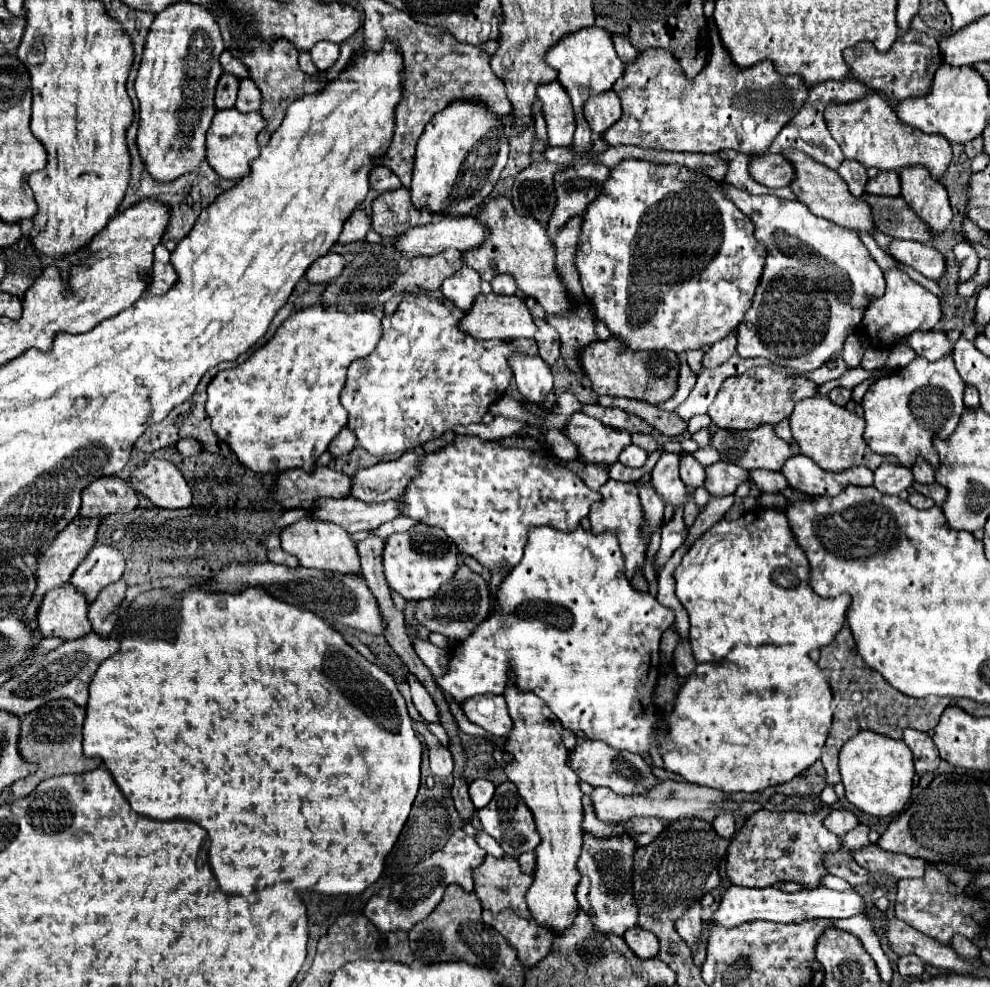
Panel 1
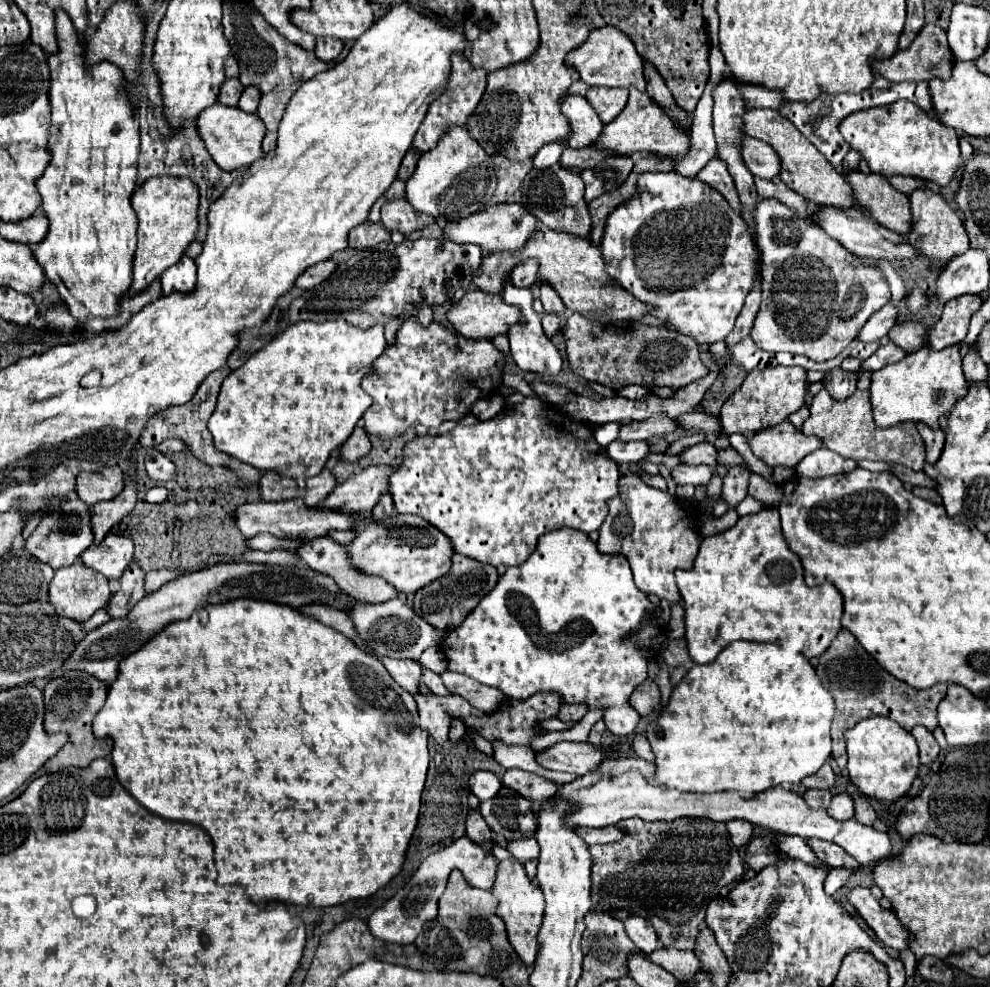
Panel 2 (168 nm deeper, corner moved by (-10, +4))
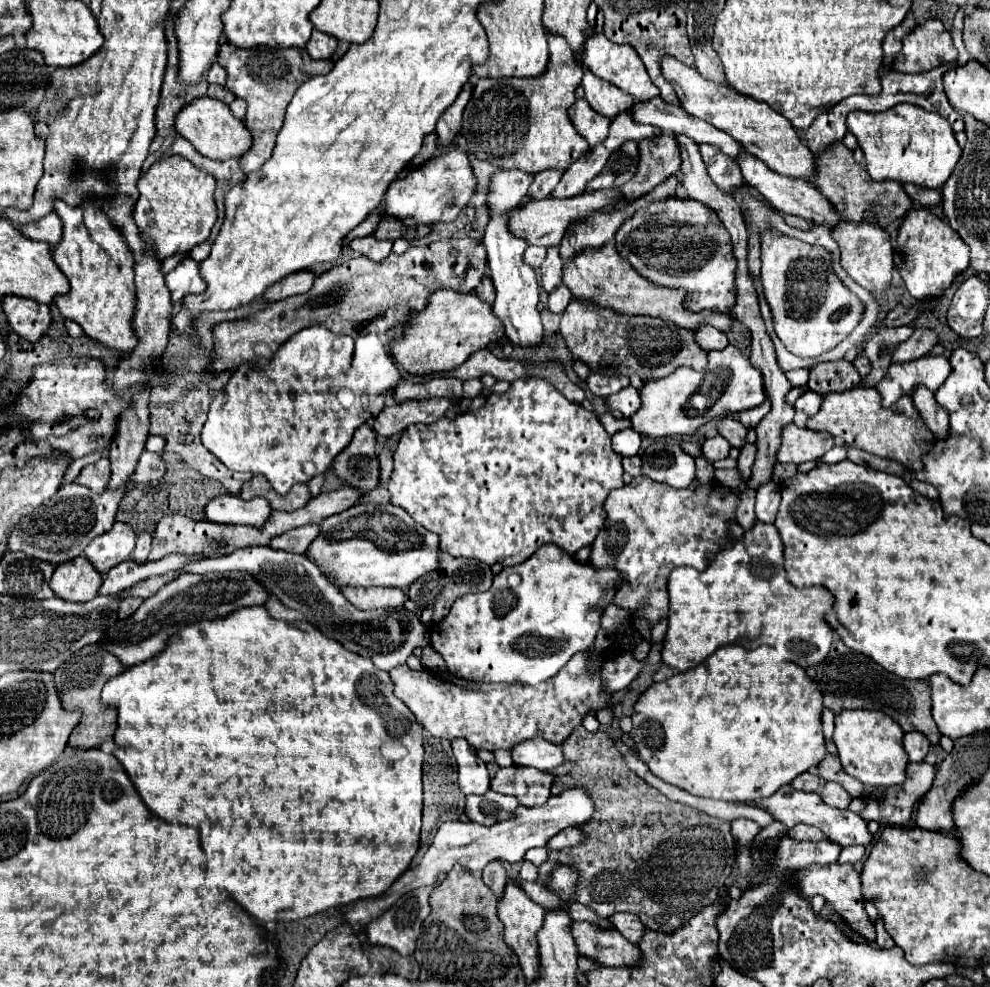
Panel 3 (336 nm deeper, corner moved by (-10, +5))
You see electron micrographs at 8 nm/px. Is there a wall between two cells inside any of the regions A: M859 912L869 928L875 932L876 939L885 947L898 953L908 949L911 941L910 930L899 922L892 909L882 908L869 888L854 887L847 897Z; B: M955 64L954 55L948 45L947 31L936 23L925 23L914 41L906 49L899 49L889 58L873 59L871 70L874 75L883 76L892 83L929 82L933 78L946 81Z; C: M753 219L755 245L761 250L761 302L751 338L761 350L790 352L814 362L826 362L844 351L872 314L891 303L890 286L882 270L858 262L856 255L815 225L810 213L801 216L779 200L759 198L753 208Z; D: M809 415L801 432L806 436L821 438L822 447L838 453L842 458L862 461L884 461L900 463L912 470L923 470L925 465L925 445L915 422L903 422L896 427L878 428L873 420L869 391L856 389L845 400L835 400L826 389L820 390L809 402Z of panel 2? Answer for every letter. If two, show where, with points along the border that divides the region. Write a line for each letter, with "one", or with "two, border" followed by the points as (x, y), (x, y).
A: one
B: one
C: one
D: one

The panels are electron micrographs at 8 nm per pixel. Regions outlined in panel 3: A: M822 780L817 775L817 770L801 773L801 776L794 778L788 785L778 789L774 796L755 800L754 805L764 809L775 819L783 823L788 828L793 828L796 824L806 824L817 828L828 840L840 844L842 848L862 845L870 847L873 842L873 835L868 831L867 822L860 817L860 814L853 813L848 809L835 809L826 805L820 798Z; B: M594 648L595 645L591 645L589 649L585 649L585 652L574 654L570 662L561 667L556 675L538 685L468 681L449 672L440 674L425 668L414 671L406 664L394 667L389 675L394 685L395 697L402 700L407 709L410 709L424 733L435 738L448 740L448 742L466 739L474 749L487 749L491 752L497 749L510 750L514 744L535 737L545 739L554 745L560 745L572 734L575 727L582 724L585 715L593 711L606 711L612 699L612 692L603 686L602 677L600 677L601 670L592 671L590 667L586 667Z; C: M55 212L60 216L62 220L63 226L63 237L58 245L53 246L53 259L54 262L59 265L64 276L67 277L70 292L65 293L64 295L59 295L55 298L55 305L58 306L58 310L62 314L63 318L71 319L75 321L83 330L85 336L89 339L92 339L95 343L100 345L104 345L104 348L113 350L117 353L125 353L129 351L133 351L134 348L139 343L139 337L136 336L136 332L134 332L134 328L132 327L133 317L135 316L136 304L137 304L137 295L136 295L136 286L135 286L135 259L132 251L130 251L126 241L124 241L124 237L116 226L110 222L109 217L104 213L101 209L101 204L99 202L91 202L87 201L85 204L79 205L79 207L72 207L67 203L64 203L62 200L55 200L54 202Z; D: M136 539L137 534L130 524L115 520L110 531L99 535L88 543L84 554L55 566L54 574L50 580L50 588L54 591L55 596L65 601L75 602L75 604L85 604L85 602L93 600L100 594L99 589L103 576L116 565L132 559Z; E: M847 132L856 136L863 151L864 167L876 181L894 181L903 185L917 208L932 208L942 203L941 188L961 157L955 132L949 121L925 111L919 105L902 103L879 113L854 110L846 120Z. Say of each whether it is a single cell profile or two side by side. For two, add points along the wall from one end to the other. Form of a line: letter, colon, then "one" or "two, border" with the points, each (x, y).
A: two, border (789, 784), (800, 790), (818, 792)
B: one
C: one
D: two, border (84, 553), (84, 556), (90, 563), (103, 575)
E: two, border (903, 185), (907, 183), (918, 184), (940, 190)

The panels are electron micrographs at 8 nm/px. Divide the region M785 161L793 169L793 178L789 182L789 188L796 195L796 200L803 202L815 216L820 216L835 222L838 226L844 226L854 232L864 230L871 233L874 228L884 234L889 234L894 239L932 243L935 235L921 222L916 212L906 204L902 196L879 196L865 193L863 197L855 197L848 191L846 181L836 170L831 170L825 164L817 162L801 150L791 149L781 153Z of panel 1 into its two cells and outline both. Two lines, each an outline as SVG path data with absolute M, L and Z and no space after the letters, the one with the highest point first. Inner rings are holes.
M785 150L781 156L789 162L793 169L793 178L789 182L789 188L796 195L796 200L808 206L812 214L835 222L838 226L854 230L856 233L862 230L867 233L873 231L875 225L870 205L867 204L864 197L855 197L851 191L848 191L846 181L838 175L836 170L831 170L825 164L808 157L808 154L801 150Z
M864 194L870 205L875 228L894 239L932 243L935 235L921 222L902 196Z

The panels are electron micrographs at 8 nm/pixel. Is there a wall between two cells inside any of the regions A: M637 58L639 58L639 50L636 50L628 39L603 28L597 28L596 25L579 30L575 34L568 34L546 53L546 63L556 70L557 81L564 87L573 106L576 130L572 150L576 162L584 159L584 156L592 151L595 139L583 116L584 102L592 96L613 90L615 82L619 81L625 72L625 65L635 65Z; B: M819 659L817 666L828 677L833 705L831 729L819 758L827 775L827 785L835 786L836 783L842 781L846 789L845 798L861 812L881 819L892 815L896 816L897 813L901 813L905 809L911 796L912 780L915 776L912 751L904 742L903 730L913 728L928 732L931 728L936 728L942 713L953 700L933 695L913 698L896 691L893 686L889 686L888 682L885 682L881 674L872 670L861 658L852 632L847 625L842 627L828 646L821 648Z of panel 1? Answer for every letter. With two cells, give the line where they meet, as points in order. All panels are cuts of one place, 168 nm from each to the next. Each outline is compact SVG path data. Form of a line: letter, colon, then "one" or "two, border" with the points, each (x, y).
A: two, border (612, 34), (611, 38), (614, 49), (624, 65)
B: two, border (902, 739), (871, 729), (860, 730), (839, 749), (838, 771), (841, 780)

